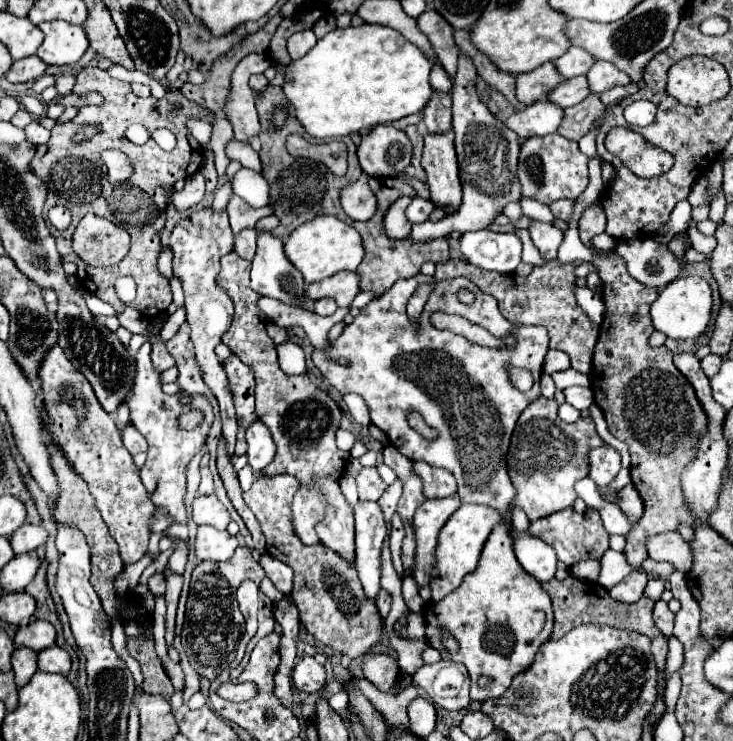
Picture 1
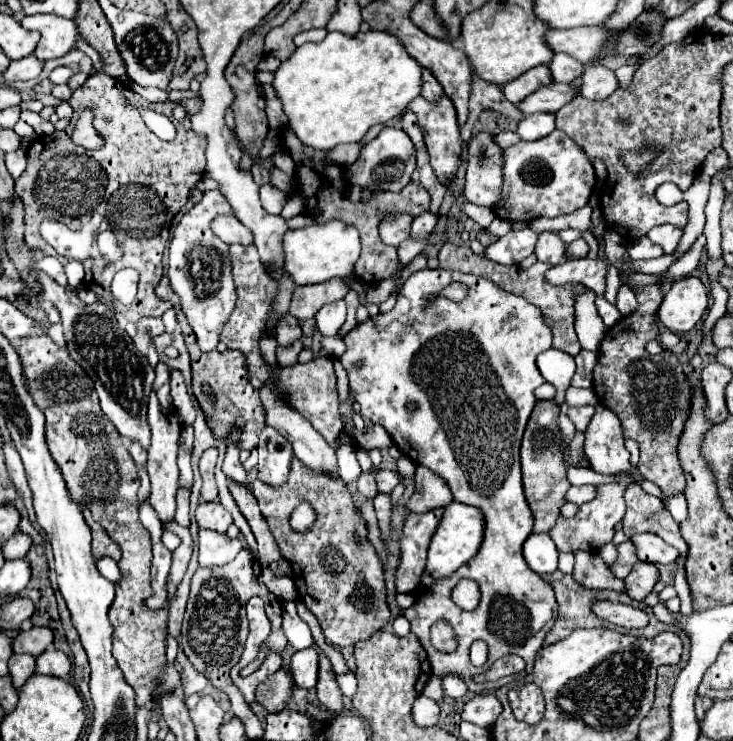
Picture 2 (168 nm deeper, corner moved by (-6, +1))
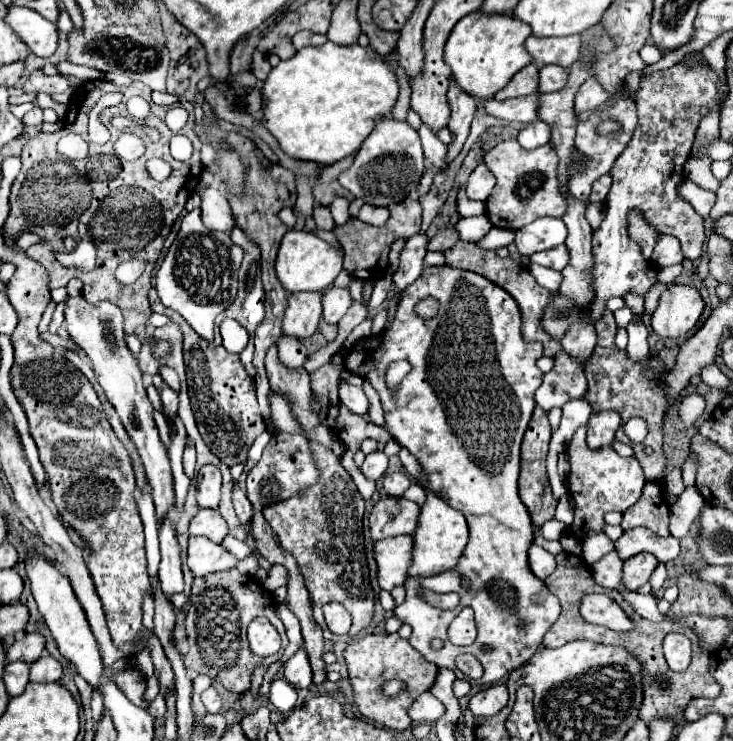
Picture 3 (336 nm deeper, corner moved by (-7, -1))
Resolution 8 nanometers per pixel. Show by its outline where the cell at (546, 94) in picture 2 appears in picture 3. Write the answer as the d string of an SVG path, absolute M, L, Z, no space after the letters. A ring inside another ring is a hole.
M529 94L523 98L511 98L503 102L497 102L495 98L491 98L483 102L483 108L489 116L509 120L509 122L531 124L533 120L537 120L537 96L535 94Z

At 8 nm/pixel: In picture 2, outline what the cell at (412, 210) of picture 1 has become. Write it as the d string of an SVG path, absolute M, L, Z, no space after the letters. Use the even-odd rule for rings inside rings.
M430 210L422 212L422 216L414 216L412 218L412 232L410 232L410 236L412 238L426 238L434 230L436 222L438 222L438 214L434 214Z

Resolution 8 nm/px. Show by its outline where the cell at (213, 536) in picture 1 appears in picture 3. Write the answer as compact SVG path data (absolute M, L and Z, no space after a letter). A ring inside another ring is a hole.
M191 536L187 548L187 566L195 576L209 576L215 572L235 568L237 560L223 550L223 546L209 542L209 538Z

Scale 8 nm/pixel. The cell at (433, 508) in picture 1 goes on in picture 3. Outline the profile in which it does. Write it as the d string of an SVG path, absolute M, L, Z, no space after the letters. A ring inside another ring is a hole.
M395 536L395 538L385 538L375 542L373 546L373 558L377 562L377 580L379 588L391 592L395 586L401 586L407 576L407 568L411 566L411 536Z

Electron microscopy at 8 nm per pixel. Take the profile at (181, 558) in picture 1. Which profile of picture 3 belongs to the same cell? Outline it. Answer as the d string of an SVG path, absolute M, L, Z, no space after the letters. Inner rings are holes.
M194 446L186 447L183 453L183 467L184 467L185 473L191 479L194 476L196 459L197 457L196 457L195 447Z

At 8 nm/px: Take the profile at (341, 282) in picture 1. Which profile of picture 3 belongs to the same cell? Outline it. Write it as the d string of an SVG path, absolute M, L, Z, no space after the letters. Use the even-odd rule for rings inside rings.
M297 292L287 298L283 334L307 338L315 334L321 318L321 292Z

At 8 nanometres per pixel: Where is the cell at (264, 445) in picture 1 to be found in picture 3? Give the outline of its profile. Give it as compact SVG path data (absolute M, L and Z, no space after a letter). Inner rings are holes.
M275 434L265 446L261 460L249 470L245 480L245 492L253 510L261 510L263 506L271 506L275 502L283 502L287 498L293 498L295 494L301 494L317 480L319 468L309 448L309 442L297 434Z

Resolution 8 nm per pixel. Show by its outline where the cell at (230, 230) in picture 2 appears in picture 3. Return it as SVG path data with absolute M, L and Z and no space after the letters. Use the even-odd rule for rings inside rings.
M205 188L205 192L201 194L201 214L203 214L203 224L209 230L221 230L229 234L235 224L227 198L215 188Z

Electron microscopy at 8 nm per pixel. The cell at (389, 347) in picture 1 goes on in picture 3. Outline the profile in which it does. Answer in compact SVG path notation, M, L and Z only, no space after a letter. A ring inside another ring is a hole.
M425 266L421 276L403 292L403 298L399 302L391 328L383 330L377 336L359 340L345 358L345 368L361 378L367 378L373 384L373 388L379 392L387 430L423 466L427 474L427 488L439 494L439 498L443 498L451 508L459 510L467 518L469 542L455 570L449 570L445 574L437 574L431 578L423 578L423 582L415 582L417 578L407 576L405 602L397 606L393 614L403 624L409 624L413 628L409 642L419 654L423 654L425 660L437 664L439 668L441 666L451 668L457 674L457 678L465 678L465 674L457 670L455 658L467 652L467 654L473 654L483 664L483 670L491 670L491 672L483 672L483 676L475 680L473 686L495 684L505 678L505 672L501 670L503 664L497 658L497 642L513 642L513 670L517 670L537 652L545 632L559 618L559 610L561 610L559 600L547 590L545 582L535 578L535 574L529 570L527 550L533 538L533 524L517 494L519 446L527 430L527 424L531 420L531 412L535 408L533 394L543 378L543 372L535 366L541 354L543 354L543 346L539 342L523 340L521 314L519 314L517 302L503 288L499 288L497 284L489 282L487 278L475 272L467 272L451 266ZM423 298L435 298L439 302L437 316L421 318L415 314L415 306ZM395 360L407 360L411 364L411 372L403 378L397 398L393 398L393 394L385 386L385 370ZM461 578L469 578L469 588L461 586ZM419 586L429 588L433 592L457 592L461 596L461 602L453 610L433 608L417 596ZM465 606L473 608L475 612L477 640L471 646L459 648L449 642L447 628L451 620ZM433 638L441 638L445 642L443 650L435 652L429 648L429 642ZM485 644L493 646L493 650L483 652L481 646Z

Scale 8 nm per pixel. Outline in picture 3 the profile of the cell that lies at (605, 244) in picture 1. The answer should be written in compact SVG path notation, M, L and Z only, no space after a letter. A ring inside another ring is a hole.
M537 218L515 234L515 246L523 256L565 244L565 224L561 218Z

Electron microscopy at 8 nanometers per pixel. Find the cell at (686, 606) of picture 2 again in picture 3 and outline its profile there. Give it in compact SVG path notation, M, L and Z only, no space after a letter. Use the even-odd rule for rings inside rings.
M696 486L687 487L670 508L670 534L678 539L683 538L689 532L695 519L698 518L703 504L704 498Z

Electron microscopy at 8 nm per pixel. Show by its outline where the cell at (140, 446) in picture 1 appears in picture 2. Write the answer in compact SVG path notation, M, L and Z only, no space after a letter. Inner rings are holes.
M143 465L138 468L138 475L140 476L141 486L138 490L138 503L139 505L149 497L151 491L151 484L149 480L149 476L147 474L146 465Z

